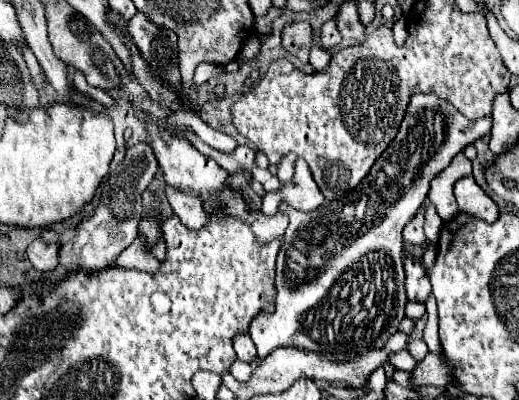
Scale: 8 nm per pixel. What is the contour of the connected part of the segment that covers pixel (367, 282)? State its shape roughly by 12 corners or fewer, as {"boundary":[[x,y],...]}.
{"boundary":[[415,94],[365,180],[283,204],[263,360],[383,348],[407,304],[401,230],[489,132]]}

